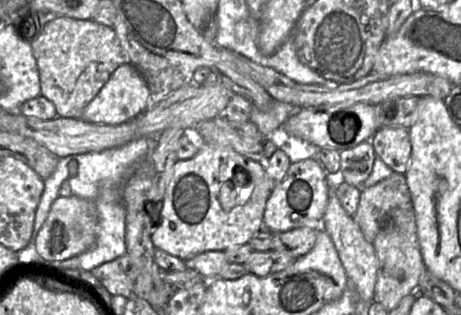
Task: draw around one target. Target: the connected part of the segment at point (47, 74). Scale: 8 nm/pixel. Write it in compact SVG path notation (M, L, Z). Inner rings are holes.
M65 16L42 18L36 23L34 36L31 45L39 70L41 95L54 104L57 116L61 118L81 119L86 106L97 96L112 73L127 63L127 56L115 30L94 20Z

